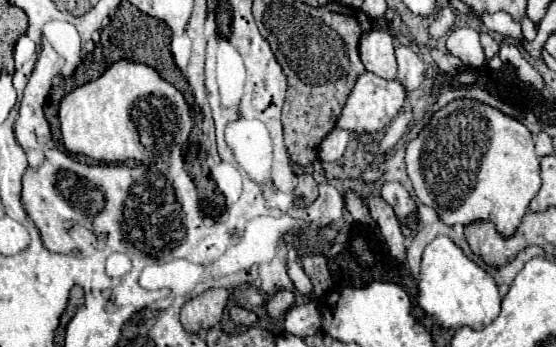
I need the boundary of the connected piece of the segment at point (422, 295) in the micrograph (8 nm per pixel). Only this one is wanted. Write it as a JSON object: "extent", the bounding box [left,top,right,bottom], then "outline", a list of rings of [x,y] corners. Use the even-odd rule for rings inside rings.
{"extent":[418,237,500,329],"outline":[[[436,237],[422,255],[422,279],[418,283],[418,305],[446,329],[470,325],[482,329],[500,313],[500,287],[486,269],[476,265],[450,237]]]}

